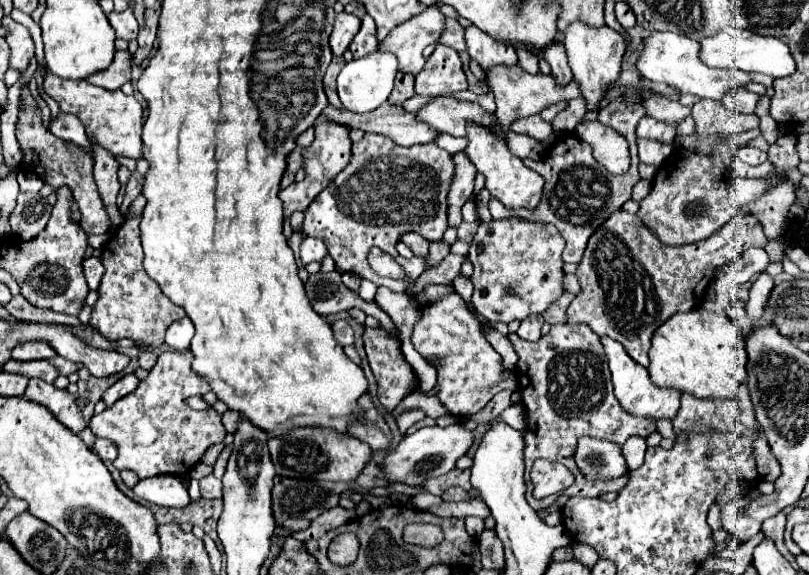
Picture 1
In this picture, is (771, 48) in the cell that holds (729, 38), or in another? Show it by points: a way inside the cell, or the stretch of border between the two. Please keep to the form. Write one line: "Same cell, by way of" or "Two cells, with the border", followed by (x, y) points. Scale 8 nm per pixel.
Same cell, by way of (750, 46)

